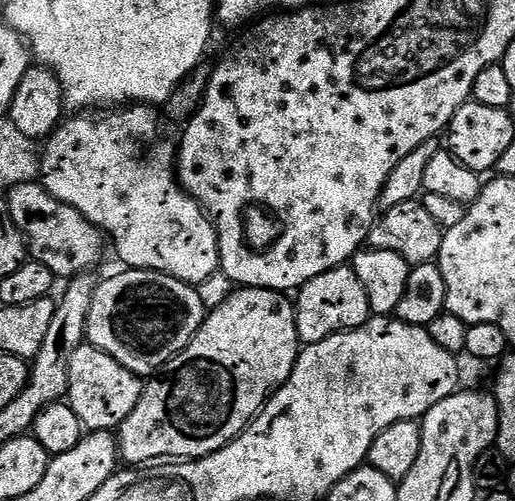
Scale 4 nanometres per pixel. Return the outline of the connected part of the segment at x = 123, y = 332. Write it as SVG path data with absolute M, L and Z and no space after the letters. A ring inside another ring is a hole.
M130 268L122 272L96 285L87 317L86 341L133 373L151 376L187 347L203 323L205 307L196 287L173 276Z

